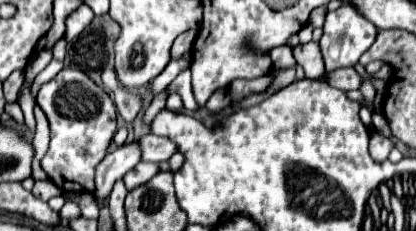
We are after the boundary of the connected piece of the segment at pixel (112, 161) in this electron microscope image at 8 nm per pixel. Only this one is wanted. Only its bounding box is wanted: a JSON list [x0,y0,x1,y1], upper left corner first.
[90,141,140,203]

